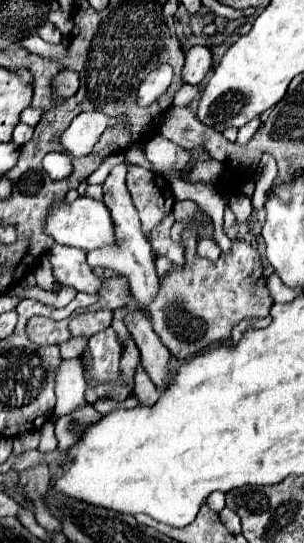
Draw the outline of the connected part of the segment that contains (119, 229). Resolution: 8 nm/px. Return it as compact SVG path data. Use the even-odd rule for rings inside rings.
M113 167L111 173L107 175L105 183L103 183L103 203L111 213L113 219L113 227L115 227L115 243L113 247L101 247L95 251L87 253L87 263L91 267L105 267L105 269L113 269L119 275L125 275L129 285L131 285L131 295L137 303L139 309L149 307L149 303L153 301L153 297L157 295L157 271L155 271L155 257L151 253L151 245L145 239L145 235L141 233L141 225L139 225L139 215L135 211L135 205L129 197L129 191L125 189L125 173L127 167Z

